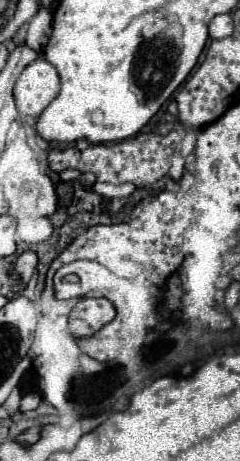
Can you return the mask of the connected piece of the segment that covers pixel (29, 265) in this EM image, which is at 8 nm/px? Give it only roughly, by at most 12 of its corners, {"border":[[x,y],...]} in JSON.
{"border":[[24,251],[16,261],[24,263],[24,283],[36,271],[38,265],[34,251]]}

